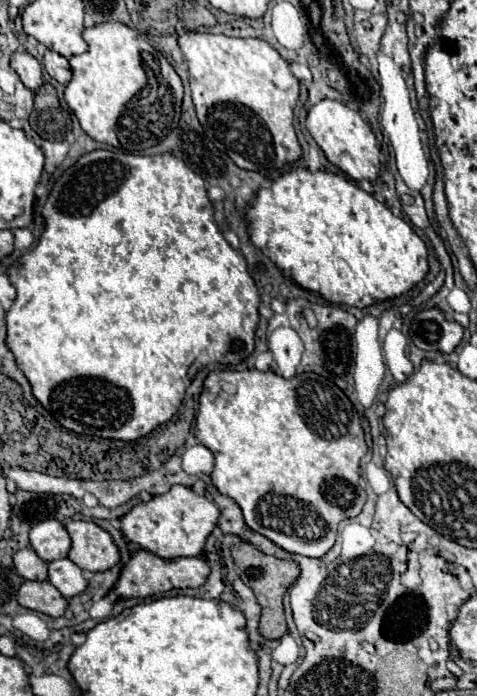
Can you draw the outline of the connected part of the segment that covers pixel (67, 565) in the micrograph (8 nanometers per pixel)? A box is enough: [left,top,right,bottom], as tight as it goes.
[49,558,87,598]

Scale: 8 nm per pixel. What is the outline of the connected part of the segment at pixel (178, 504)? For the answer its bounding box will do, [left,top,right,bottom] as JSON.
[121,486,219,558]

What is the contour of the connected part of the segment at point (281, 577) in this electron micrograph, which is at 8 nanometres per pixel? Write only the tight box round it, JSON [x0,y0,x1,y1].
[231,542,299,640]

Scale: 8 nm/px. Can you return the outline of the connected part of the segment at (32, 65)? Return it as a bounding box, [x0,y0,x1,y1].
[11,50,43,90]

